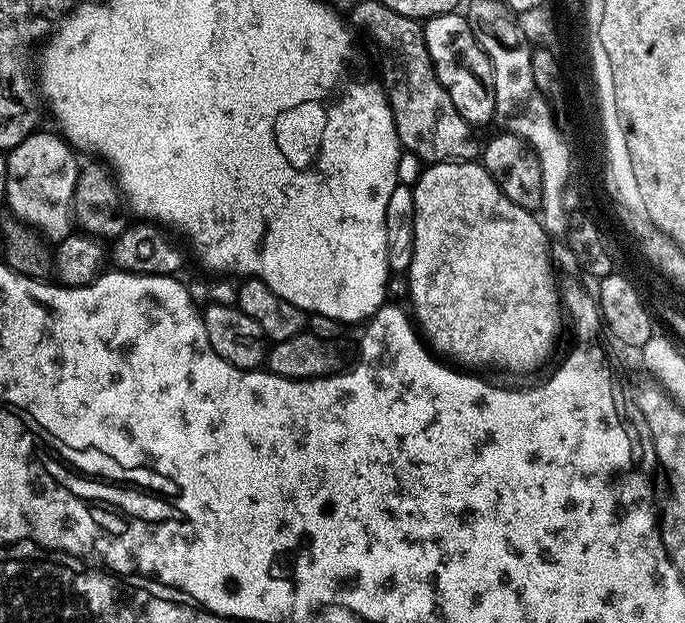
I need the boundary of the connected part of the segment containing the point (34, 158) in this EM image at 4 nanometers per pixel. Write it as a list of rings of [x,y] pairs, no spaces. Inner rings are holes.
[[[44,131],[33,132],[7,153],[6,207],[11,215],[26,221],[41,236],[59,242],[74,232],[72,203],[75,200],[76,179],[80,168],[76,164],[77,153],[68,141],[55,131]]]

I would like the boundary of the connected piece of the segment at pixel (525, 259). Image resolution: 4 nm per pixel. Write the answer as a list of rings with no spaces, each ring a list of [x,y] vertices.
[[[483,163],[429,164],[423,170],[425,172],[417,178],[416,184],[411,185],[414,200],[413,258],[406,271],[408,295],[413,308],[411,311],[414,313],[415,321],[422,331],[423,337],[437,353],[442,352],[440,354],[443,357],[449,358],[448,356],[450,356],[462,364],[494,364],[498,368],[504,366],[514,372],[526,372],[530,368],[536,367],[551,352],[552,343],[555,342],[556,335],[560,332],[560,316],[562,317],[558,288],[555,280],[554,282],[552,280],[548,262],[550,237],[545,232],[543,223],[529,209],[510,202],[510,198],[506,198],[506,194],[502,194],[502,190],[494,182],[492,175],[485,170]]]

